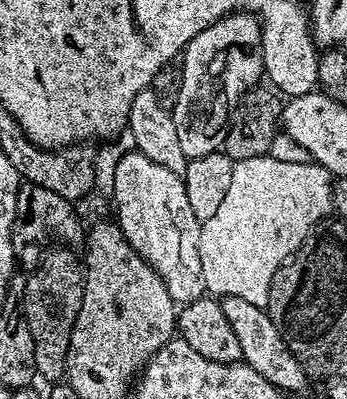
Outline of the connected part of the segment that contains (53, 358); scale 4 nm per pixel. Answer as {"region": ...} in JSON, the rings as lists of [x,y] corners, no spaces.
{"region":[[[54,246],[38,261],[37,268],[26,276],[22,309],[32,330],[32,346],[36,354],[35,373],[49,382],[58,382],[66,375],[66,359],[70,349],[72,330],[80,314],[84,268],[66,246]]]}

